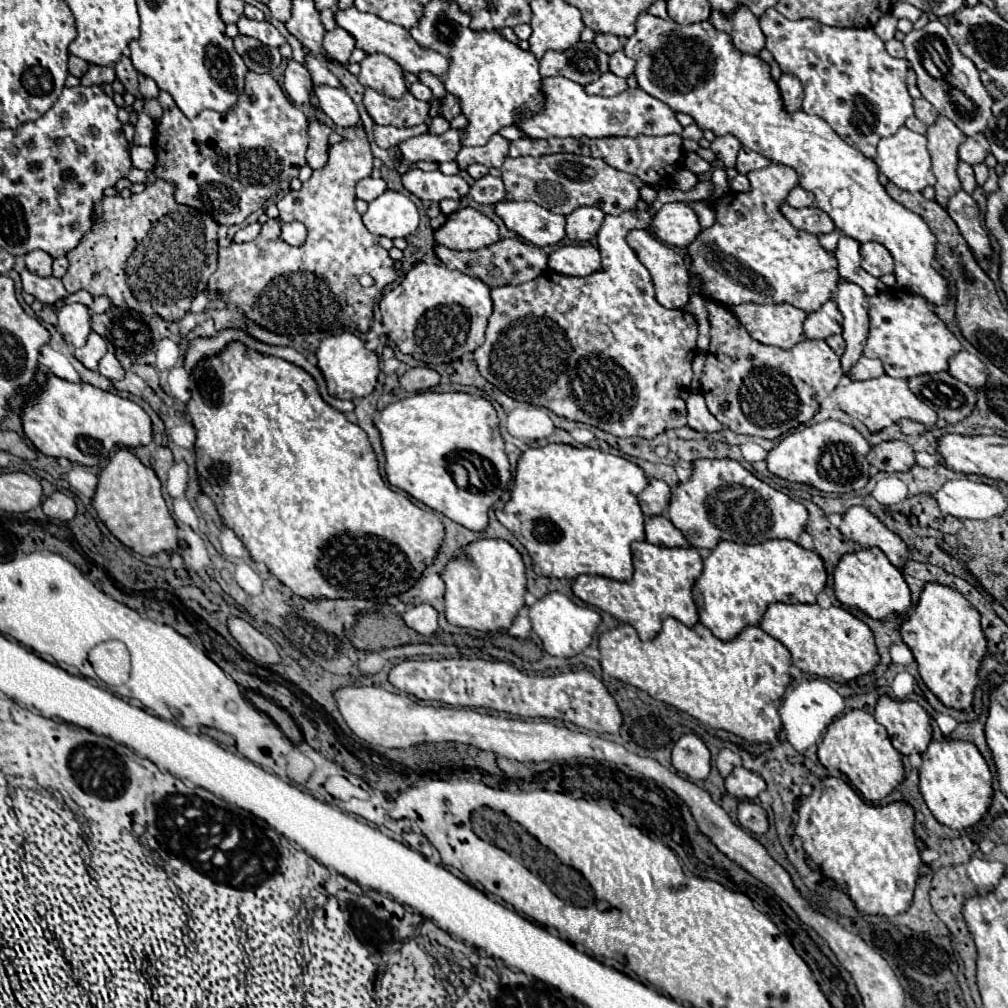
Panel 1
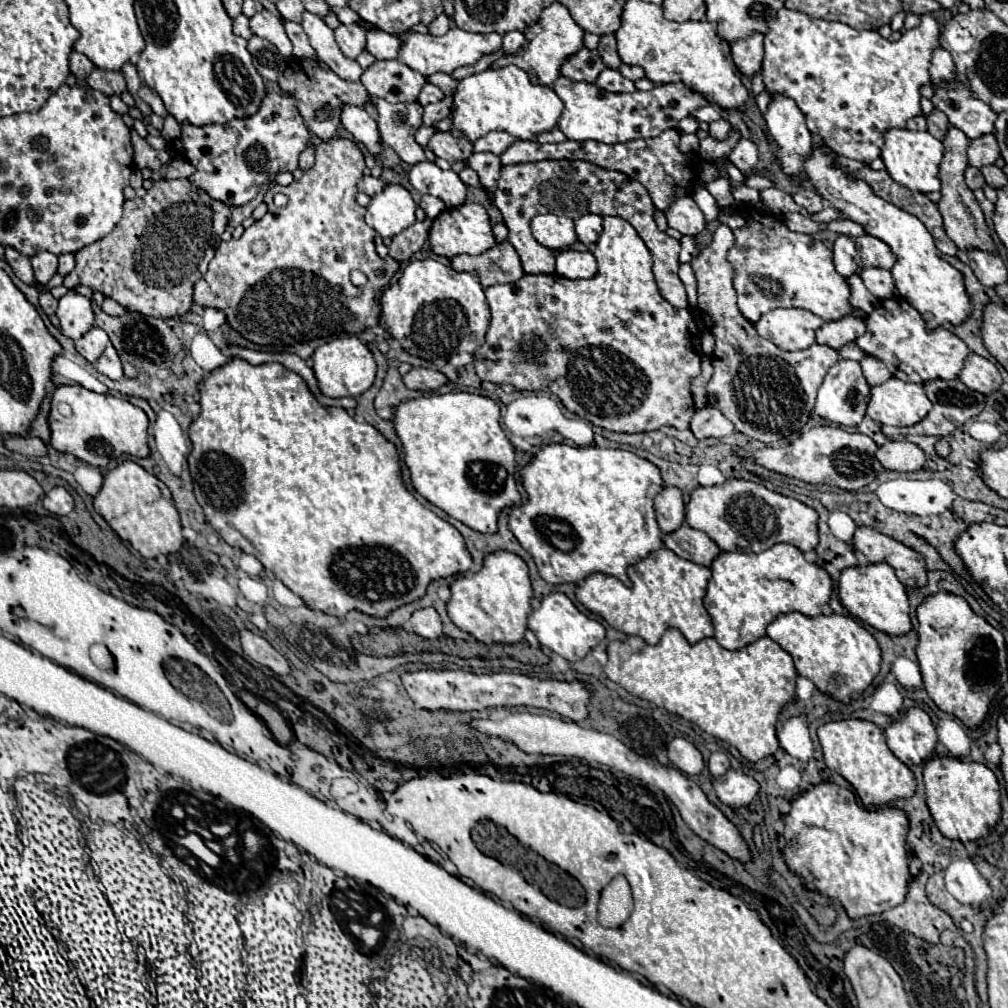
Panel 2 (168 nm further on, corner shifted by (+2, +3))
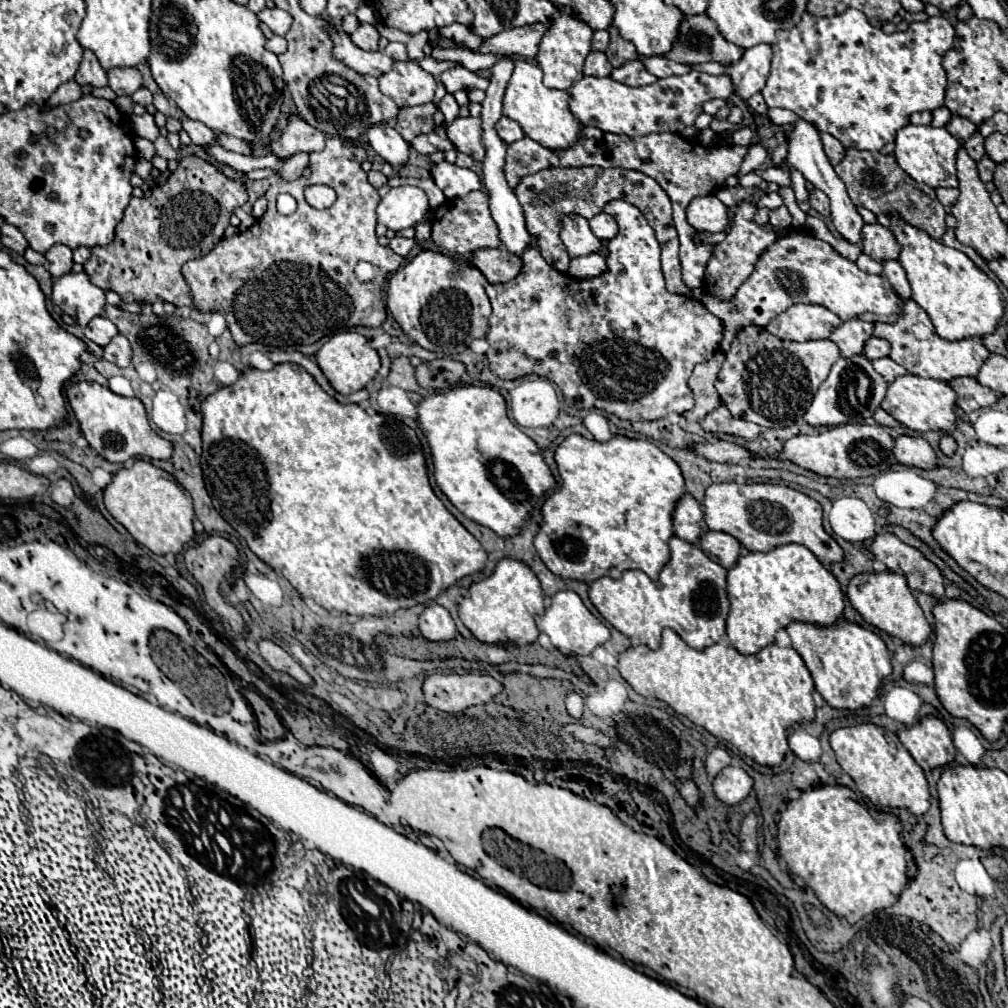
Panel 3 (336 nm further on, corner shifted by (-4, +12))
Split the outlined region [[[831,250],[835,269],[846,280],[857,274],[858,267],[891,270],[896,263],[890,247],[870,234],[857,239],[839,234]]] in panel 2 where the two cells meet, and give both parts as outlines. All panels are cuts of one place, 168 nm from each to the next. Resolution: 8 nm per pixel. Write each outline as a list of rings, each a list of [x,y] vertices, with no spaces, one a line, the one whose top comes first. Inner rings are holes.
[[[839,234],[831,250],[836,271],[846,280],[852,279],[853,274],[857,274],[858,267],[862,267],[855,239],[850,235]]]
[[[865,234],[855,239],[855,247],[863,268],[891,270],[896,258],[890,247],[881,239]]]

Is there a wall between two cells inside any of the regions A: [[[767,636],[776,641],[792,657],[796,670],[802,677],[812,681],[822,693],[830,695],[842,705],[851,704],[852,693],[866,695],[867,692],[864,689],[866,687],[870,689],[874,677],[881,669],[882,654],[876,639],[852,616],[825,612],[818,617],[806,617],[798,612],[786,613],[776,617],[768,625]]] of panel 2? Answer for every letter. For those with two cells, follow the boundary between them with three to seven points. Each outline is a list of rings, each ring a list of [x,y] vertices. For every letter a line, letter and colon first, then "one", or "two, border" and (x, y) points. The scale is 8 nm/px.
A: one

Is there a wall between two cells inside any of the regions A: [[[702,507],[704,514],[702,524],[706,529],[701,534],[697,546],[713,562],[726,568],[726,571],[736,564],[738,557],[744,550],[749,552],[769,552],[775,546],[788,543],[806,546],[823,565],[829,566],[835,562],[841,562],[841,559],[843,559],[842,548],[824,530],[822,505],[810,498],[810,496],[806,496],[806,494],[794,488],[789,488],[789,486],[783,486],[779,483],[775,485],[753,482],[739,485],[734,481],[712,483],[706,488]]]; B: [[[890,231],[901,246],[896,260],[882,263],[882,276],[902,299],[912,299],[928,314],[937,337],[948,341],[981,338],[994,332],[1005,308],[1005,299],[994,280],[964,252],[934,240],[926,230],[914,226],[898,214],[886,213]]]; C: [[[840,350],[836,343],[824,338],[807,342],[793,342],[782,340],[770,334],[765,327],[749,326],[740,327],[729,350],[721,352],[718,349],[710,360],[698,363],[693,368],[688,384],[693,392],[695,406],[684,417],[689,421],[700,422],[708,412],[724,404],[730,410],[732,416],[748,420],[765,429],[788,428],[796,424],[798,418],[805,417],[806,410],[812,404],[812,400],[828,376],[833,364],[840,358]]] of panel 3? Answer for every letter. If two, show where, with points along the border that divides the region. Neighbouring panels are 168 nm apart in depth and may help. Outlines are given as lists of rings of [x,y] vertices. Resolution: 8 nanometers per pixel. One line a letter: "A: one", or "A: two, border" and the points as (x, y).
A: two, border (706, 529), (729, 533), (744, 549)
B: two, border (897, 258), (897, 261), (905, 271), (907, 282), (911, 289), (911, 298)
C: two, border (725, 352), (723, 363), (714, 381), (715, 390), (723, 403)

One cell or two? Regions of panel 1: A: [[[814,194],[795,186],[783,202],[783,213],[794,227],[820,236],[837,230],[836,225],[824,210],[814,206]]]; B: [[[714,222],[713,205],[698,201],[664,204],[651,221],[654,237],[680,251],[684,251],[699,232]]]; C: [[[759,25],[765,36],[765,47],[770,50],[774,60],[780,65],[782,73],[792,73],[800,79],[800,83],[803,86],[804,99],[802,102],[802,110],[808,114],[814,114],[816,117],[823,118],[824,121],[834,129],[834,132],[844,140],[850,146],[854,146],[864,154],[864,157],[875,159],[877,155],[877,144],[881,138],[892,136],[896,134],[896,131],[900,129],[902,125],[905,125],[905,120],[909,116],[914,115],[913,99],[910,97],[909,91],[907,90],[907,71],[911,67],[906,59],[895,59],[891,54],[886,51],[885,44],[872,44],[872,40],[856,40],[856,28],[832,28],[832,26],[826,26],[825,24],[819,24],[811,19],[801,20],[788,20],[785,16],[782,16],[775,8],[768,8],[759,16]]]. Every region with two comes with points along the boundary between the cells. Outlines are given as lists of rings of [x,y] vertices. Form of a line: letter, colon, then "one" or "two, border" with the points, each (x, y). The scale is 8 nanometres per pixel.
A: two, border (784, 201), (796, 208), (813, 205)
B: two, border (689, 203), (699, 224), (703, 228)
C: one

